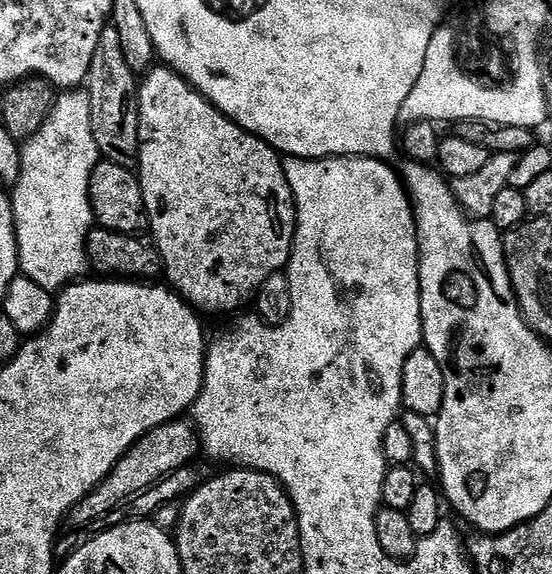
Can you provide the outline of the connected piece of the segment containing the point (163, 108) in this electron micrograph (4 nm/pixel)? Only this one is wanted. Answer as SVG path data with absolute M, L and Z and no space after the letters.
M154 66L144 73L137 89L137 113L139 114L139 154L137 168L143 190L145 212L149 215L148 231L157 245L161 255L161 266L164 279L171 285L174 292L184 296L188 304L205 312L233 312L245 303L252 301L257 291L271 278L271 274L282 271L288 265L289 255L293 252L293 235L297 229L297 207L293 205L293 191L285 177L285 165L282 157L267 142L258 136L245 132L236 122L226 118L220 110L201 93L195 91L188 82L168 66Z

